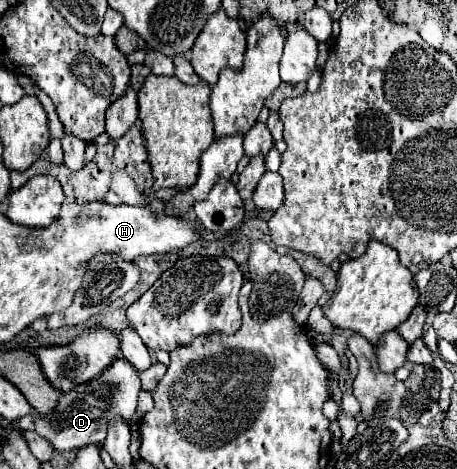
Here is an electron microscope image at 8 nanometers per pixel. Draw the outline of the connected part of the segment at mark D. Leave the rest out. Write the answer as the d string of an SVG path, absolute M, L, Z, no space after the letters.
M119 358L99 378L87 384L79 384L73 390L61 394L53 412L43 416L33 412L35 432L41 438L49 440L57 452L71 452L73 448L103 442L109 422L113 422L117 416L121 416L125 422L131 420L137 408L139 390L141 382L137 370L125 358Z

